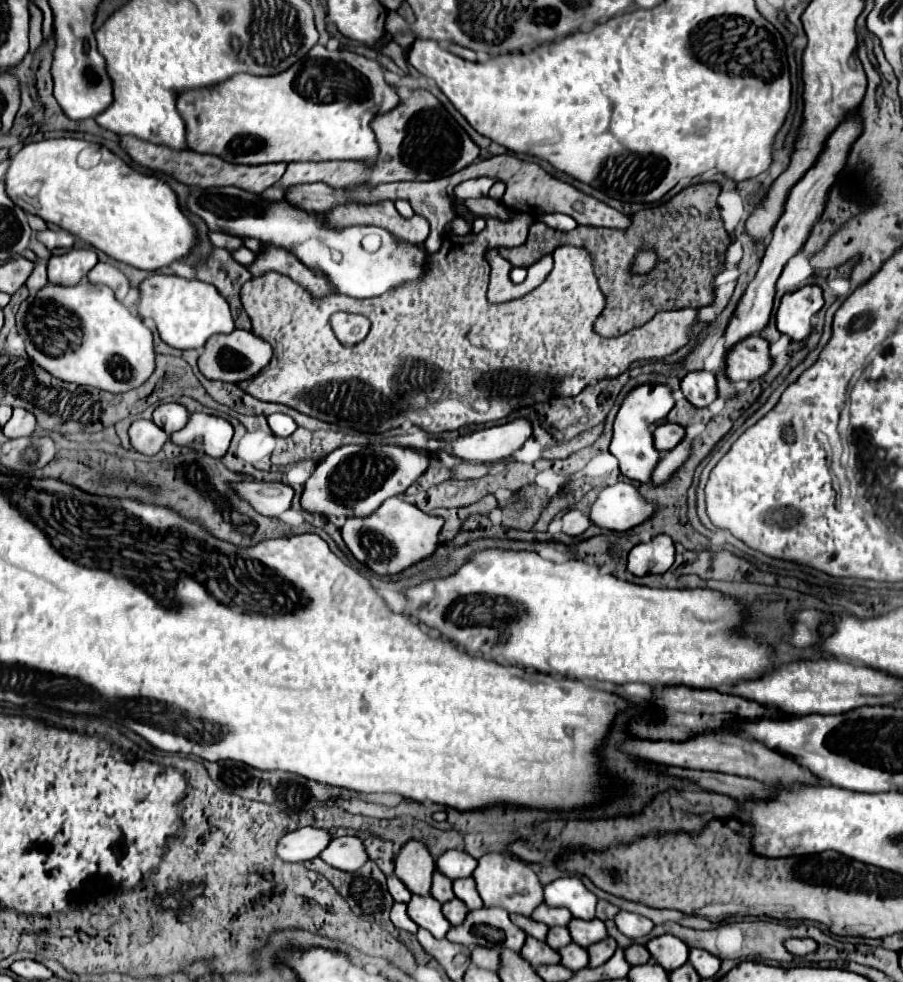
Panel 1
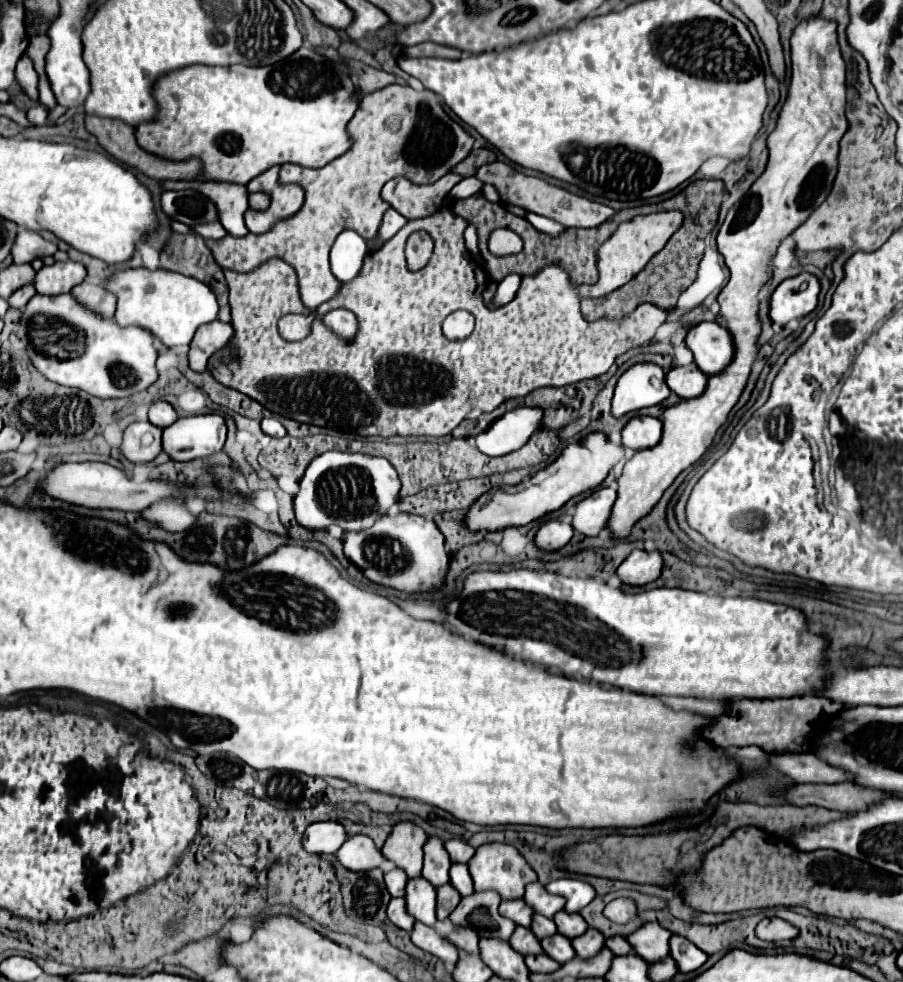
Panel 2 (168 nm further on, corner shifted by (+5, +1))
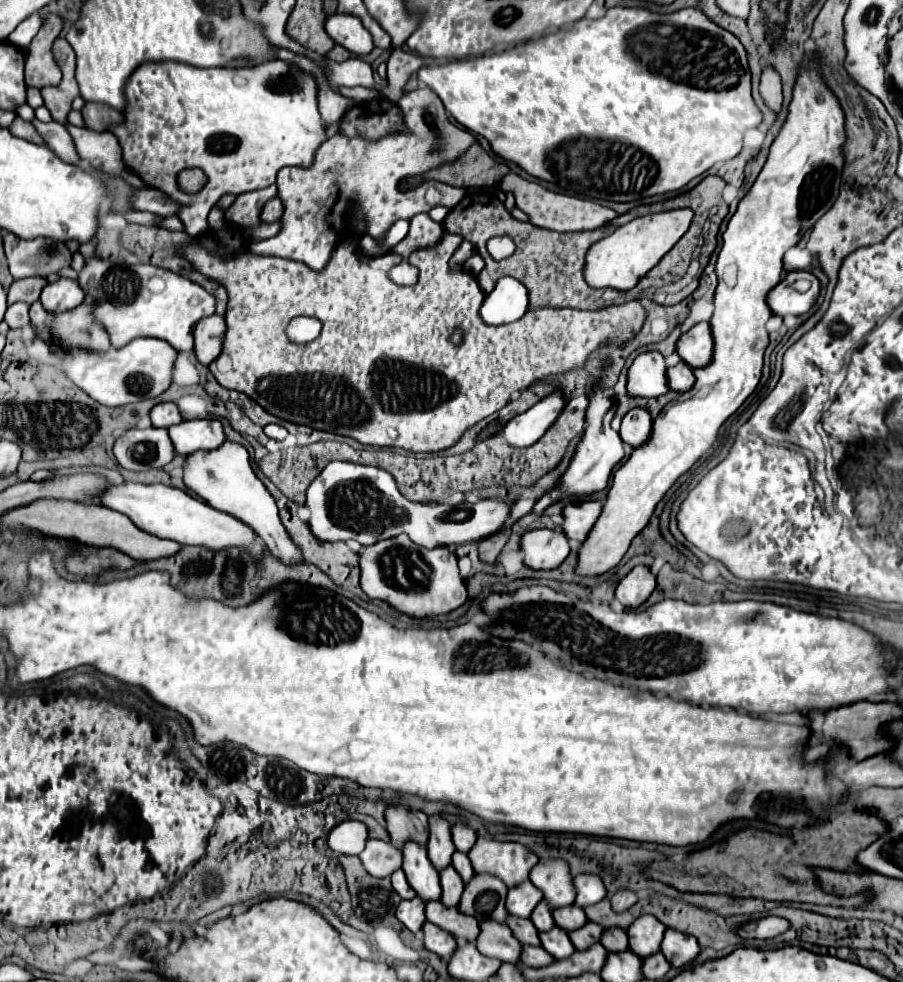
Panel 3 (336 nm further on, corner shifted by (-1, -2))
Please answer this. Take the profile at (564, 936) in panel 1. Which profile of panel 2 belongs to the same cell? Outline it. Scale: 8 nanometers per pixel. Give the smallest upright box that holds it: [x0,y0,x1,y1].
[530,913,558,939]

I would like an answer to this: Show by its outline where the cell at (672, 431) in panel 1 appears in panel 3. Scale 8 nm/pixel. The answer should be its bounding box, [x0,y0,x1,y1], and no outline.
[620,408,652,448]

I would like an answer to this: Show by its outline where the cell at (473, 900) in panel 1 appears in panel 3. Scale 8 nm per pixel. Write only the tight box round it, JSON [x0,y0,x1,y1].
[452,852,474,884]

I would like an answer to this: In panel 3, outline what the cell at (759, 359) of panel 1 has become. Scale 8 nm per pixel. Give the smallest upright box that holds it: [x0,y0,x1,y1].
[676,322,714,368]

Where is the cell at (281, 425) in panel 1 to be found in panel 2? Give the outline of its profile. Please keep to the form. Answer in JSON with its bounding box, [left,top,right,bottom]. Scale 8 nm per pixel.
[262,419,286,437]

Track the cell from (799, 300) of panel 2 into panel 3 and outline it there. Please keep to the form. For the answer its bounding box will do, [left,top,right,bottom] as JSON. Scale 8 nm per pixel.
[768,270,820,318]

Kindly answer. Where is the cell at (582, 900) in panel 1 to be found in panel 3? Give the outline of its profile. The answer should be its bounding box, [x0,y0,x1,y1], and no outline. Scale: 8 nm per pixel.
[574,874,606,908]

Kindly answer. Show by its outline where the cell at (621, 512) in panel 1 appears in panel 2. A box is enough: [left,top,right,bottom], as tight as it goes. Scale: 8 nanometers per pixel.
[572,487,616,537]

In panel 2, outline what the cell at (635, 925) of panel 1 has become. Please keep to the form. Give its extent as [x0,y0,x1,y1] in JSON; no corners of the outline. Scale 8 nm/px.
[604,899,636,923]

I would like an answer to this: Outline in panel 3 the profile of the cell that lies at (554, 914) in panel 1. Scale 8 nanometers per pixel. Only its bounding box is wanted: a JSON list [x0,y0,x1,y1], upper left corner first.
[530,860,574,910]

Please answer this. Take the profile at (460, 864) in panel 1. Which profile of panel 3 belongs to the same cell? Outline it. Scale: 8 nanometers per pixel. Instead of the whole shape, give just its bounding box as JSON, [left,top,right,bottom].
[452,824,478,854]

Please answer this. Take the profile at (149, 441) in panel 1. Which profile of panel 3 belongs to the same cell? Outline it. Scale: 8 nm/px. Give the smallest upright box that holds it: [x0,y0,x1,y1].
[114,428,174,472]

